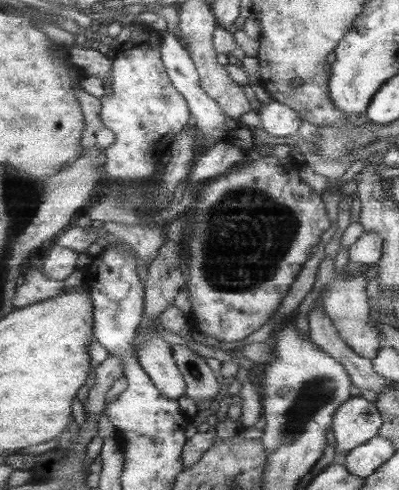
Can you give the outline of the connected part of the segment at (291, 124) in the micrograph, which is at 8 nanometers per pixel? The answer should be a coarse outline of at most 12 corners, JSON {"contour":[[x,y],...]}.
{"contour":[[274,100],[261,105],[263,131],[299,135],[304,121],[292,106]]}

